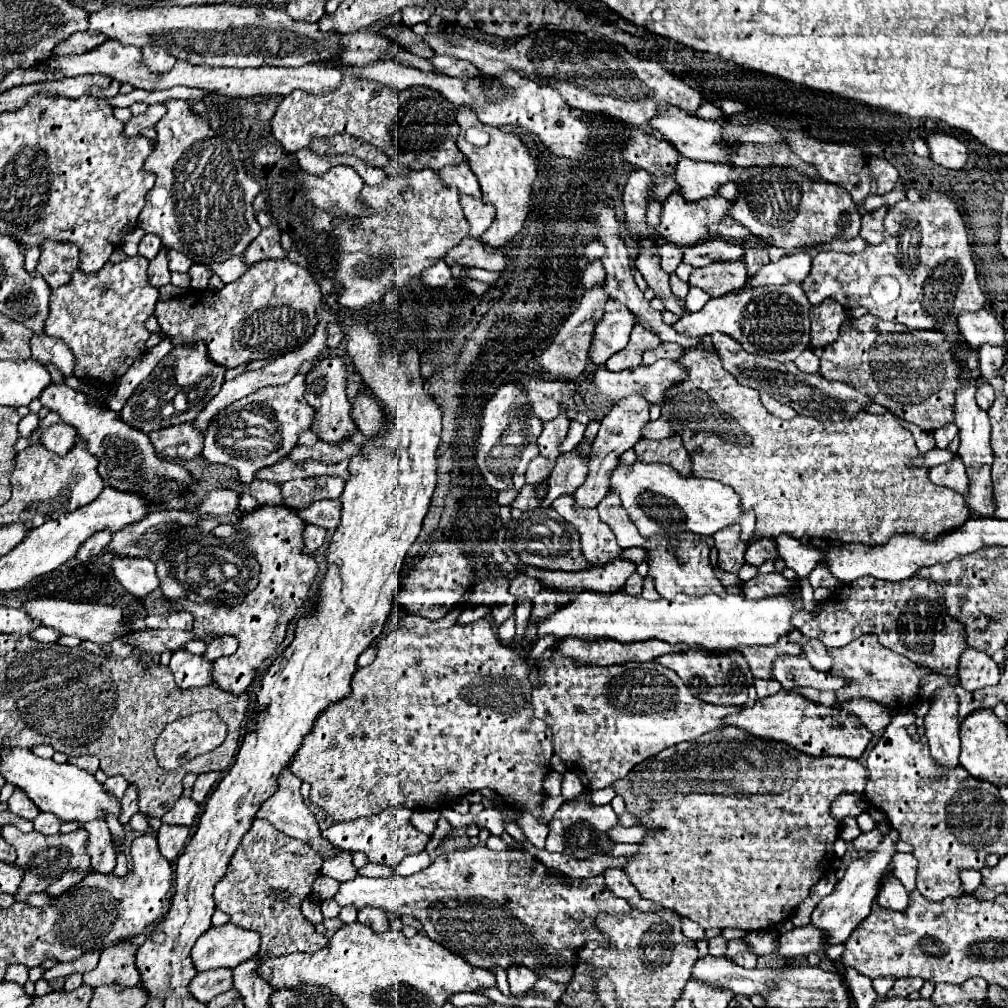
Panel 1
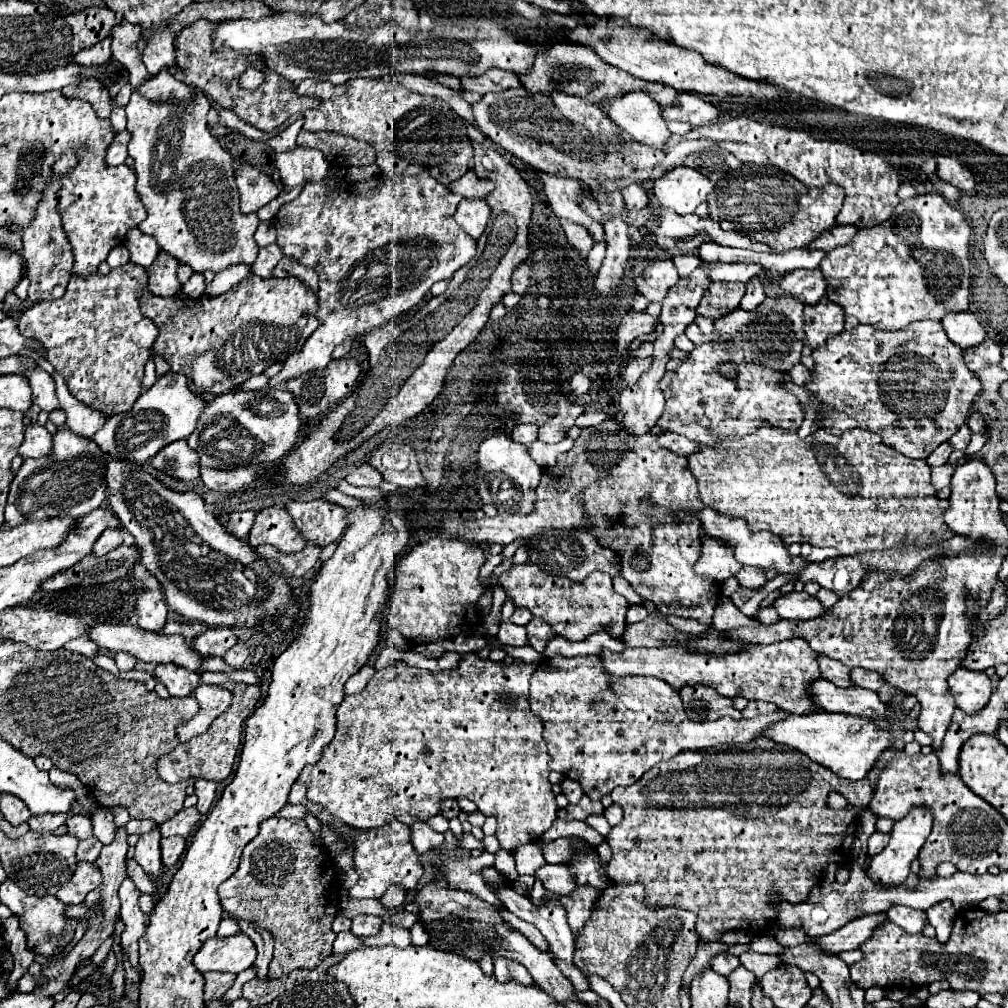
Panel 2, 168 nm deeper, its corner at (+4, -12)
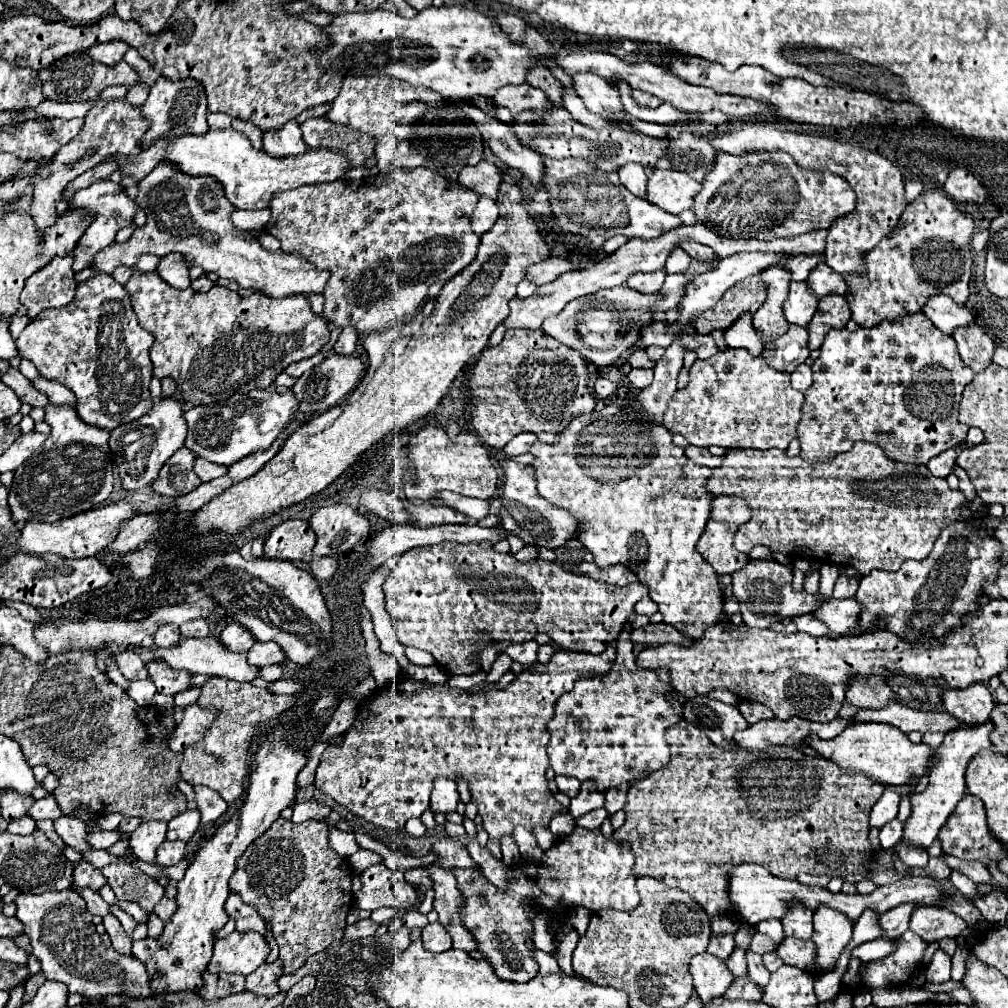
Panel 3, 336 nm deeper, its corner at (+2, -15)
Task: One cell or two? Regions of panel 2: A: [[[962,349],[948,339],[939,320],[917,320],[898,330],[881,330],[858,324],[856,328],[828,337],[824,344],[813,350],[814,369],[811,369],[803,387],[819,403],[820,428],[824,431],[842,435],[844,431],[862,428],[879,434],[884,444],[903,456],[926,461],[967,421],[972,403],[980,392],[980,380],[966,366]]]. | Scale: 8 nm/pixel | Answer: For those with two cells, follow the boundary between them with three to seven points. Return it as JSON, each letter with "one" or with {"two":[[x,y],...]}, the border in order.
{"A":"one"}

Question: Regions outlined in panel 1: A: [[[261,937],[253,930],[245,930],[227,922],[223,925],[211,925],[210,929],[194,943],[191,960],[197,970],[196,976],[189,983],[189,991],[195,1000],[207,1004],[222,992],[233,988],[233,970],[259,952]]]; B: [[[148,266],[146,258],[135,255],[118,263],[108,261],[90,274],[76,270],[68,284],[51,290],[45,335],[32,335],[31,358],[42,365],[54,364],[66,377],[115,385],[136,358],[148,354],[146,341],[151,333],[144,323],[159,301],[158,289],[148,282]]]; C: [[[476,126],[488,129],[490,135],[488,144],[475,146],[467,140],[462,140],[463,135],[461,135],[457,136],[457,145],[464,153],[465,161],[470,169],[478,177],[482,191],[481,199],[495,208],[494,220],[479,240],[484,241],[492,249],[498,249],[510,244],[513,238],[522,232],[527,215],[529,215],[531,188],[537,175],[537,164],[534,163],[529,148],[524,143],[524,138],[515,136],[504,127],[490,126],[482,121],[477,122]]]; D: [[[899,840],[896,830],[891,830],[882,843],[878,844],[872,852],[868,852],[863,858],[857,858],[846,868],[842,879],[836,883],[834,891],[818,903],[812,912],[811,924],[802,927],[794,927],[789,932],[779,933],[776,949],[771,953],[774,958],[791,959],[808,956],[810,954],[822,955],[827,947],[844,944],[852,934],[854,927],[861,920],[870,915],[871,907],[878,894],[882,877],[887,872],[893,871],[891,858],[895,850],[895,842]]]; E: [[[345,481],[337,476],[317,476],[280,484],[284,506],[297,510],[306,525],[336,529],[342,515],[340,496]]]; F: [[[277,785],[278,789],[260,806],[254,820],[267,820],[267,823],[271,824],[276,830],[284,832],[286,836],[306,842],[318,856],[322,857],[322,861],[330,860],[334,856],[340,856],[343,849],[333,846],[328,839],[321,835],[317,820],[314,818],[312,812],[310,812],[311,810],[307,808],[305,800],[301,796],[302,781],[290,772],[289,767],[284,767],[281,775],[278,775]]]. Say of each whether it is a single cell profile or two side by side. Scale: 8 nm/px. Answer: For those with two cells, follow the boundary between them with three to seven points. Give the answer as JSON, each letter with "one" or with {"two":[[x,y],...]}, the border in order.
{"A":{"two":[[232,971],[227,967],[215,967],[197,973]]},"B":{"two":[[45,335],[59,338],[70,351],[74,358],[74,374]]},"C":"one","D":{"two":[[811,924],[824,937],[824,943],[827,946]]},"E":{"two":[[338,499],[319,499],[298,511]]},"F":"one"}

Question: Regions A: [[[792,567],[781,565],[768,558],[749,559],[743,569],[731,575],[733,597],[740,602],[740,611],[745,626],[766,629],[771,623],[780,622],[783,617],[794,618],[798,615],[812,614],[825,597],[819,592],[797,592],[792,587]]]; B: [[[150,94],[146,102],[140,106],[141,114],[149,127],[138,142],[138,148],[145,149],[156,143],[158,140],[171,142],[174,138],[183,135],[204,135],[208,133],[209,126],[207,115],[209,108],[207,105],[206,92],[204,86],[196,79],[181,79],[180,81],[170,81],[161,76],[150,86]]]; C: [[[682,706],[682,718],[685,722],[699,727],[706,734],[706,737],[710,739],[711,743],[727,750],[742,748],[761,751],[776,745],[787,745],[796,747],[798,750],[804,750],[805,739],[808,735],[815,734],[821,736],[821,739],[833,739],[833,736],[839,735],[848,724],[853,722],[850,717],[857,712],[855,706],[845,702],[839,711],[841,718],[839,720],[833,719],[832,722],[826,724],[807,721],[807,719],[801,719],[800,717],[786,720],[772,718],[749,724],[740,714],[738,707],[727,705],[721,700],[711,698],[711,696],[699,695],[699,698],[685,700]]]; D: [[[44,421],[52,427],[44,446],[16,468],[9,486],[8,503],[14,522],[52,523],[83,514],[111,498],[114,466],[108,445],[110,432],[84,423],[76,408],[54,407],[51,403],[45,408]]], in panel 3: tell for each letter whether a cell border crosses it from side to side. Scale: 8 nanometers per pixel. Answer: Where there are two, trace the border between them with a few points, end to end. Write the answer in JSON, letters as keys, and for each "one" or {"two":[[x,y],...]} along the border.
{"A":"one","B":"one","C":{"two":[[749,724],[747,727],[738,729],[732,735],[732,741],[737,747]]},"D":"one"}

